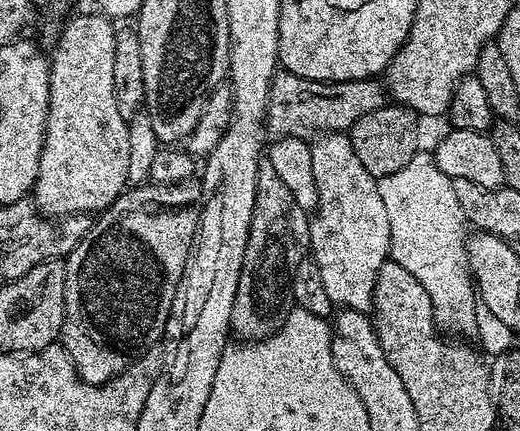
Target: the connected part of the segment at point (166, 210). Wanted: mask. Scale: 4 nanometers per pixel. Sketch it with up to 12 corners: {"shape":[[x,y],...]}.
{"shape":[[134,185],[65,256],[93,387],[161,340],[198,211]]}

